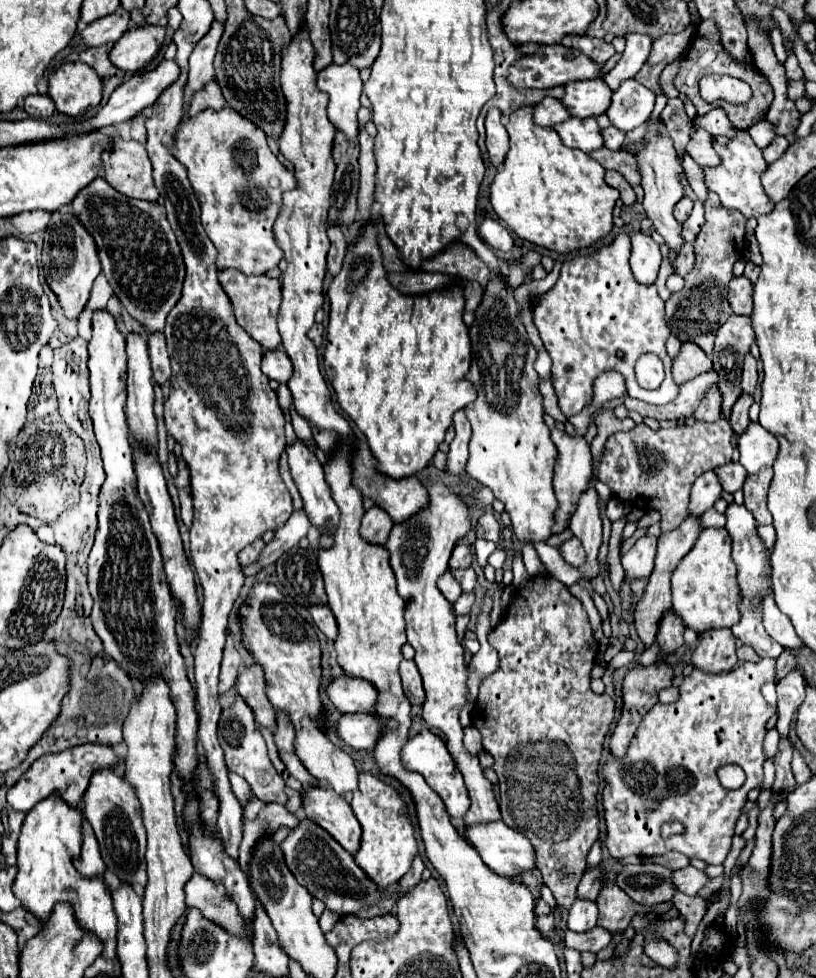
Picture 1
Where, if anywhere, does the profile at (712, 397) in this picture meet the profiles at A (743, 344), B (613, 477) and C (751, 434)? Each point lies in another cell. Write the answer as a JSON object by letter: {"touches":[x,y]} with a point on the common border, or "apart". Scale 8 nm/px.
{"A":{"touches":[721,401]},"B":{"touches":[708,421]},"C":"apart"}

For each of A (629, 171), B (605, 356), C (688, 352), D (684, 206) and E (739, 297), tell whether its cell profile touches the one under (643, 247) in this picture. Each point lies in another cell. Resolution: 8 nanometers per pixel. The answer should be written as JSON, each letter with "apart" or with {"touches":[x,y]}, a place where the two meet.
{"A":"apart","B":{"touches":[630,266]},"C":"apart","D":"apart","E":"apart"}

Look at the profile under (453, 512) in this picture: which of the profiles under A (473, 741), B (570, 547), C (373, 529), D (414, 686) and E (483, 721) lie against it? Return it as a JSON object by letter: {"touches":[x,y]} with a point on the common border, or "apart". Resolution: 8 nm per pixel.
{"A":{"touches":[464,746]},"B":"apart","C":{"touches":[388,534]},"D":{"touches":[421,682]},"E":{"touches":[499,810]}}

